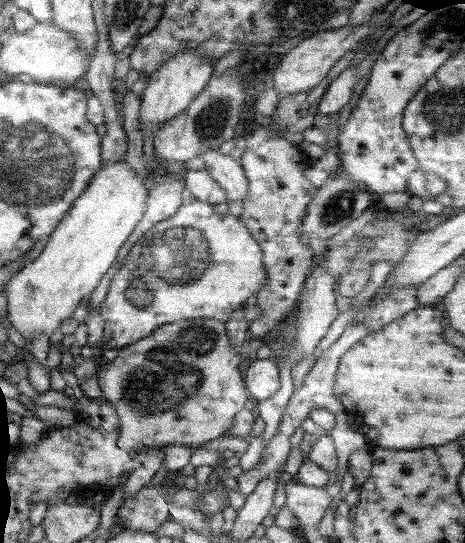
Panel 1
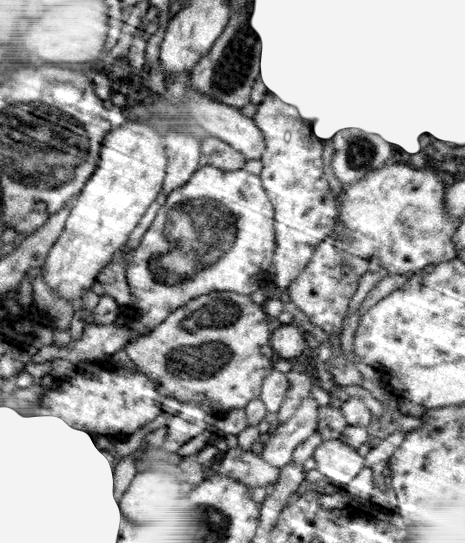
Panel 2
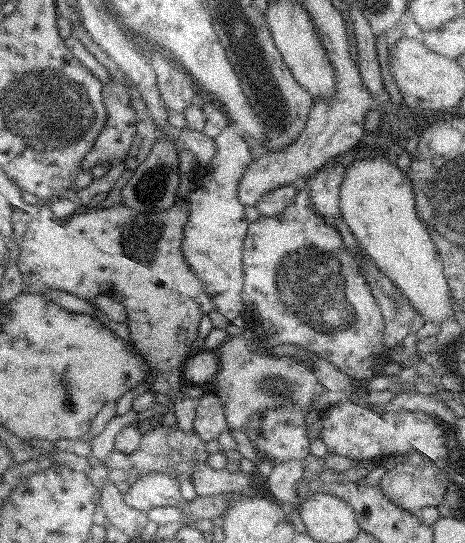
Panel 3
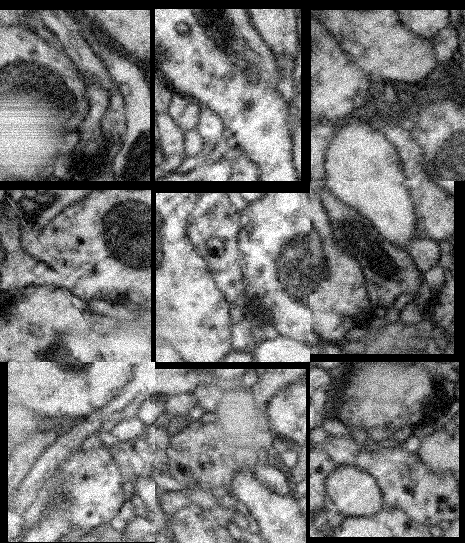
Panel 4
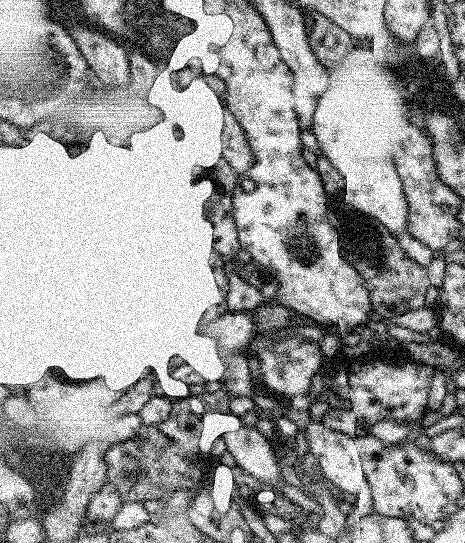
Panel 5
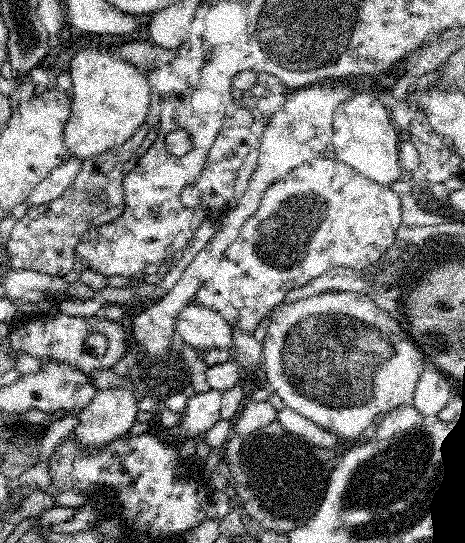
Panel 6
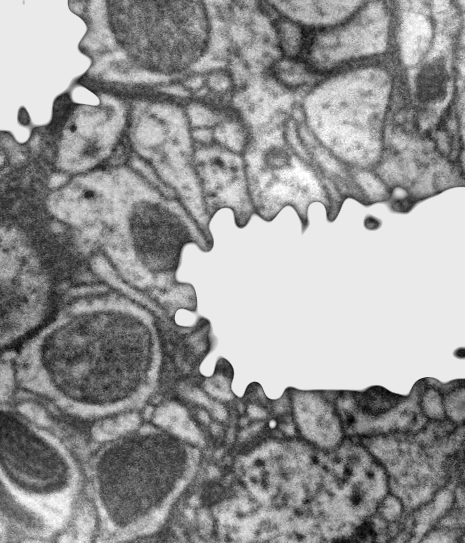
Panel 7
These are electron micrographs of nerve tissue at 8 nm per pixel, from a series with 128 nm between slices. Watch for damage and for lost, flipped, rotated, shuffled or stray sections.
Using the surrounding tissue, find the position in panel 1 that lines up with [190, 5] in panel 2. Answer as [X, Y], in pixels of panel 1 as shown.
[183, 35]

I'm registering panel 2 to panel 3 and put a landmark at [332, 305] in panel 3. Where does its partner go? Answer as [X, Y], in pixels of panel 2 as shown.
[177, 258]

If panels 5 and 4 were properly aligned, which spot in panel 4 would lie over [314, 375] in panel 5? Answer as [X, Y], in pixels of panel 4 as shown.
[315, 393]

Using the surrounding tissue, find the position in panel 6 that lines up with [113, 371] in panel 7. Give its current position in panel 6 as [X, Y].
[318, 372]

